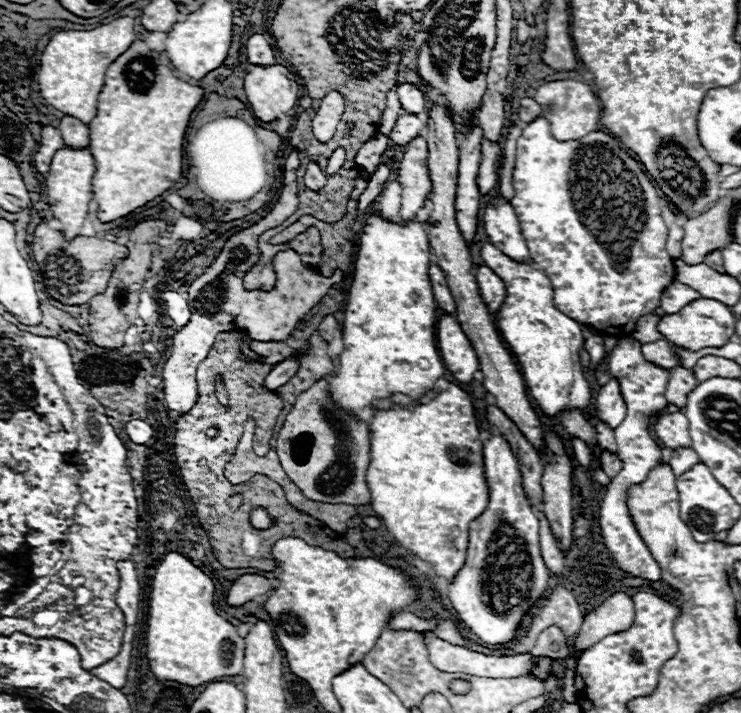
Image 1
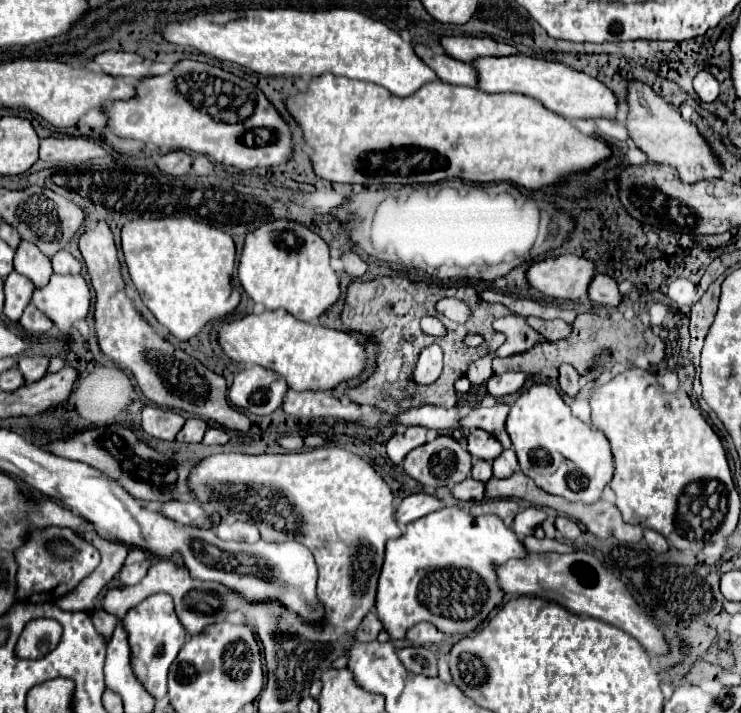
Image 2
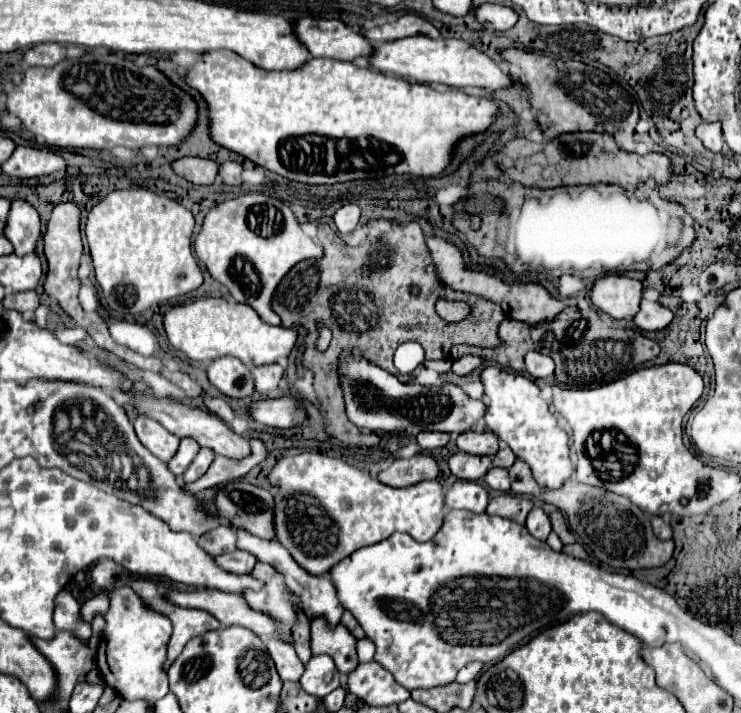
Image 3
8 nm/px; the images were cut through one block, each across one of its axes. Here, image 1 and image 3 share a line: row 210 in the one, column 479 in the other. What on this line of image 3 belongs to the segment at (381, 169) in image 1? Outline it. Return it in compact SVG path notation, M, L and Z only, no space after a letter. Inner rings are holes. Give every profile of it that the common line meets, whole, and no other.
M462 356L462 358L454 360L452 372L456 372L458 376L466 376L466 374L474 372L480 364L482 364L482 358L478 358L478 356Z

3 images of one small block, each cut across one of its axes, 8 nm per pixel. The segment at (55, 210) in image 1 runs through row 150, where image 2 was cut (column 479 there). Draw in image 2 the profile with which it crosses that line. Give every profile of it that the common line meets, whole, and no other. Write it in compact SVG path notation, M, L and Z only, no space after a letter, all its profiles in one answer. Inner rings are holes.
M480 56L472 60L472 68L476 70L476 80L478 88L484 92L518 92L530 98L540 100L548 110L568 118L606 118L614 120L618 104L616 96L596 78L590 78L584 72L576 72L574 68L562 64L562 62L552 62L552 60L542 60L542 58L532 58L532 56Z

